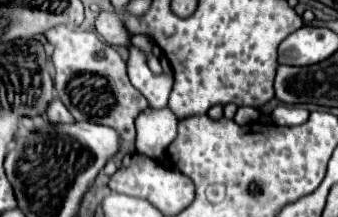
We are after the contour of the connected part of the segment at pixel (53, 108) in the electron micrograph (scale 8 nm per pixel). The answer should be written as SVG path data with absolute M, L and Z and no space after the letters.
M55 99L47 109L47 121L55 123L55 125L57 123L73 123L73 117L67 113L65 105L59 99Z

